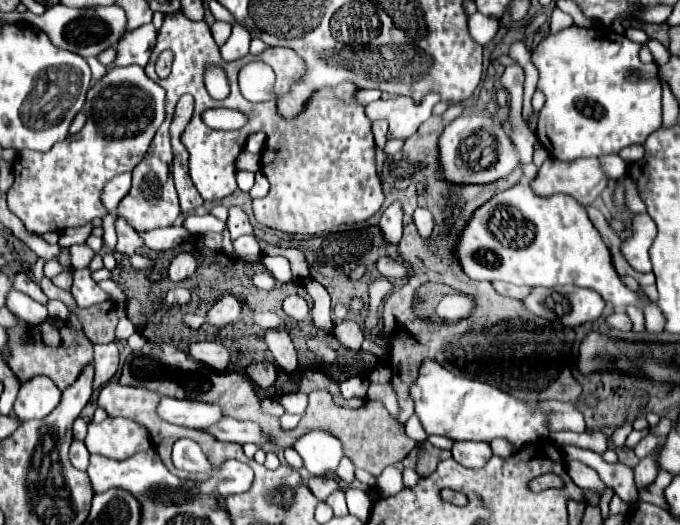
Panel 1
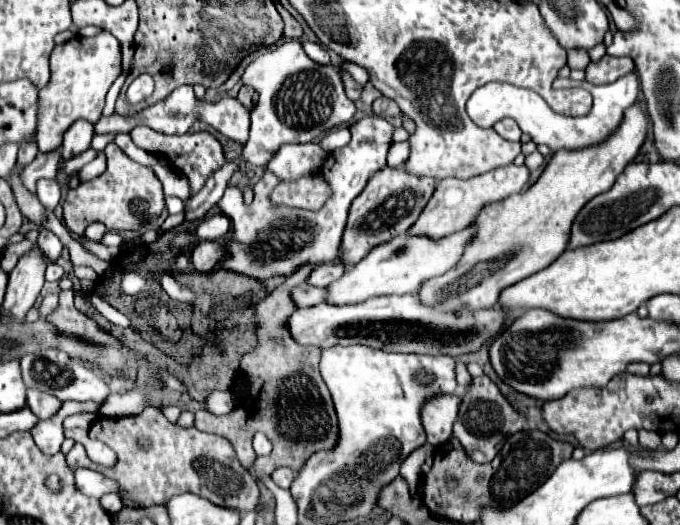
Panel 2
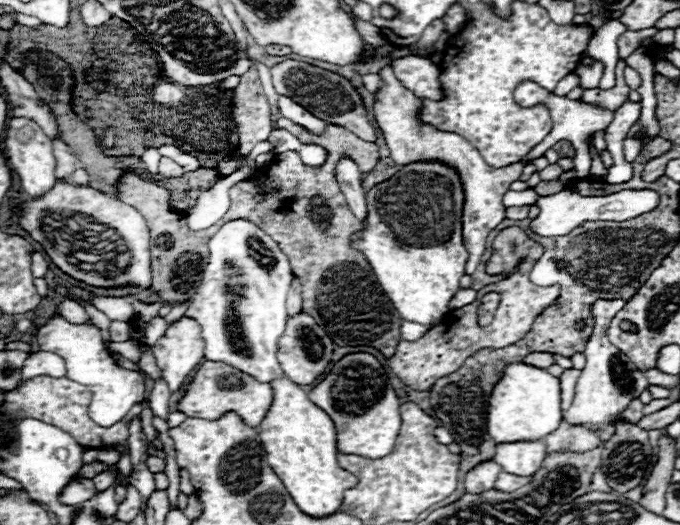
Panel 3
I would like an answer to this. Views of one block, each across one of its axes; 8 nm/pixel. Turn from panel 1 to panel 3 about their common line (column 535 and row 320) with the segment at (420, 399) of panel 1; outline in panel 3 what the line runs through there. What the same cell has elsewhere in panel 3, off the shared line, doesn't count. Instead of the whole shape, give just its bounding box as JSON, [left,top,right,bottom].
[352,162,468,328]

